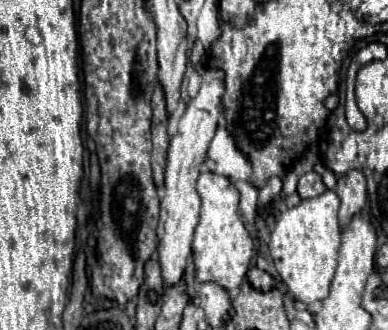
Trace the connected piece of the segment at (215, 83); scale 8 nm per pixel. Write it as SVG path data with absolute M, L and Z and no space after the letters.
M207 70L203 74L199 94L187 104L187 110L179 120L179 130L169 142L167 168L165 168L165 196L161 200L161 218L157 226L157 236L159 236L157 250L159 250L159 264L161 264L161 276L163 276L165 286L175 286L181 282L187 256L191 254L193 228L199 222L199 206L201 206L201 198L195 190L195 184L199 176L199 166L203 164L209 142L217 130L217 118L223 112L221 108L223 92L225 92L223 72Z

